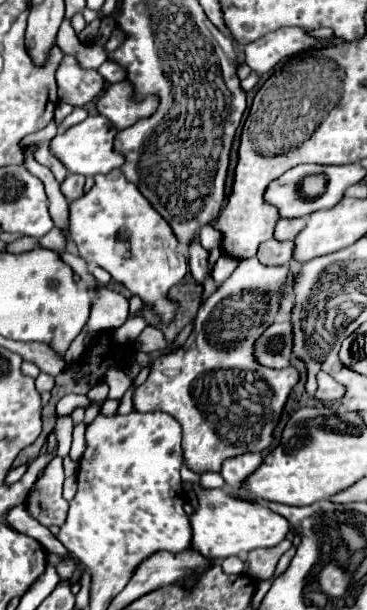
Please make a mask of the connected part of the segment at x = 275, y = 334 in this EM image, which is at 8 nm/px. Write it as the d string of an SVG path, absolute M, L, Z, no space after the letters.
M291 322L271 324L255 342L255 356L267 368L287 368L293 356Z

